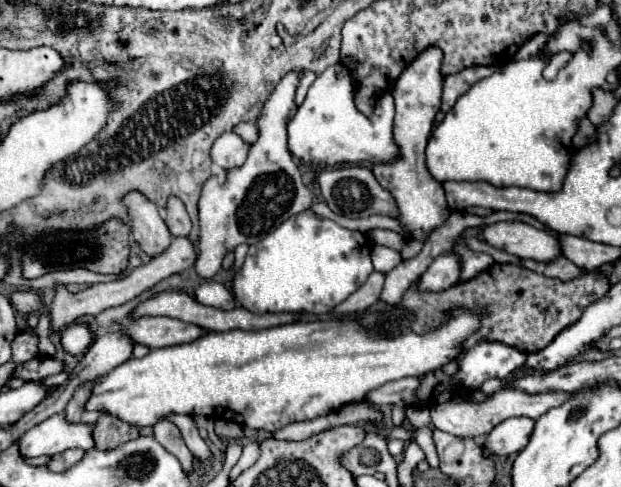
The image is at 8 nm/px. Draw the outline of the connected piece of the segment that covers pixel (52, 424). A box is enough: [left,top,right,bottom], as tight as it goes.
[18,414,94,458]

